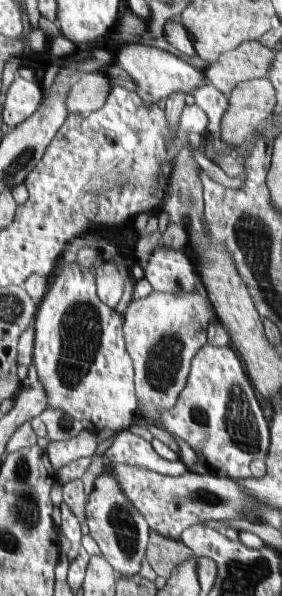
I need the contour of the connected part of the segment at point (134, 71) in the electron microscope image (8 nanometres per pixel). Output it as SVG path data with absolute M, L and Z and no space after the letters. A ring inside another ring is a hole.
M128 42L126 46L122 46L113 53L114 65L126 70L126 73L132 77L132 81L136 83L136 93L144 99L148 107L154 106L154 103L163 103L166 97L170 97L174 91L176 93L180 93L180 91L184 91L186 94L194 93L194 89L198 89L200 85L209 81L204 75L204 69L195 68L171 52L148 44Z

